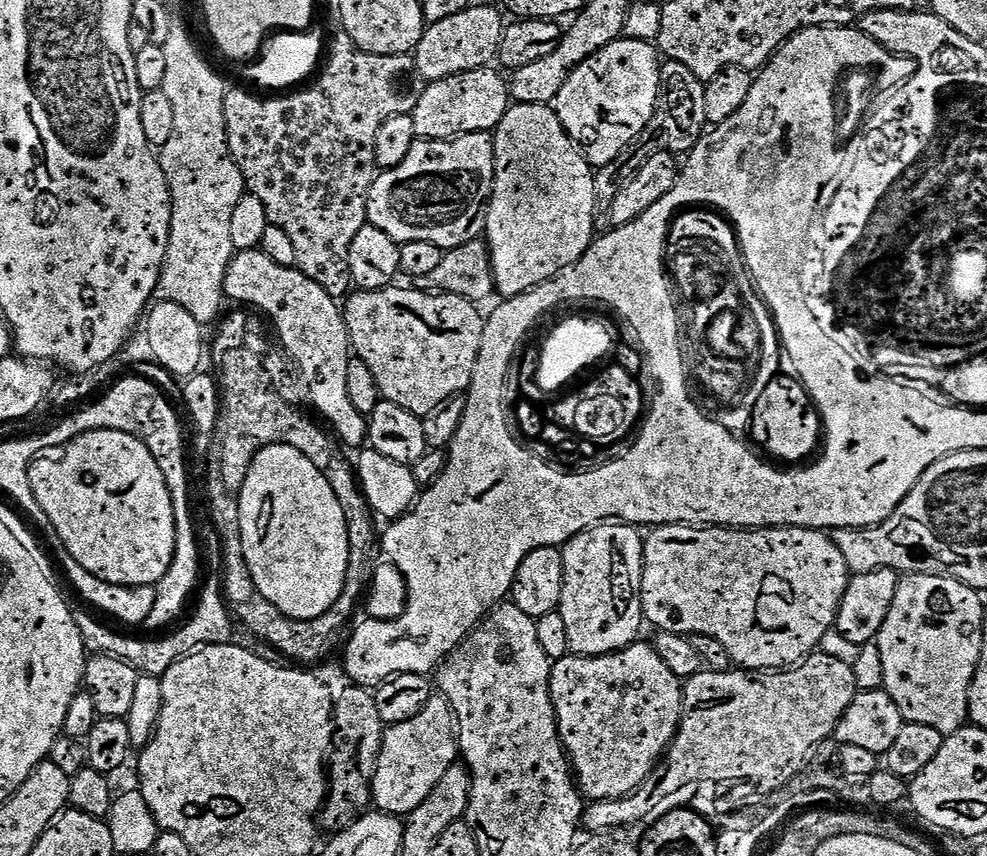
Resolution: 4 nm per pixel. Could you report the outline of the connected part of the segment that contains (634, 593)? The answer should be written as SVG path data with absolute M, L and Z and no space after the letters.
M601 522L585 528L573 540L563 545L564 589L558 611L566 622L569 653L577 656L605 656L637 643L640 624L645 623L640 601L640 576L644 573L644 542L639 527L623 522Z

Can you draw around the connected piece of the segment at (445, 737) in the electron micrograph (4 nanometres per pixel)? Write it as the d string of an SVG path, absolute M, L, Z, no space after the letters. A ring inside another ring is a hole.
M434 698L422 711L414 714L414 718L385 727L384 741L372 775L372 804L379 811L387 812L389 816L407 817L409 812L426 802L434 786L438 786L441 778L457 763L458 736L454 731L452 719L452 710L445 700Z

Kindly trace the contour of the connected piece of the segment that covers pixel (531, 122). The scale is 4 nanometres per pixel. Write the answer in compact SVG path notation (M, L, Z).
M513 103L500 124L495 128L494 139L496 142L496 180L492 183L492 198L486 205L483 235L486 237L488 253L492 259L492 279L495 291L497 293L501 292L501 297L507 298L521 296L523 292L529 292L532 288L537 288L539 284L544 284L552 277L559 276L564 269L572 267L584 256L584 252L592 245L594 239L592 227L596 224L598 212L596 191L594 190L596 177L592 165L589 164L588 159L580 151L578 145L568 136L568 131L564 129L562 122L556 117L555 111L549 105Z

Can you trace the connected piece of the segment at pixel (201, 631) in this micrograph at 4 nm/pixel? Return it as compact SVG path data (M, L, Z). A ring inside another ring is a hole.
M219 583L208 584L204 589L202 588L199 589L200 601L197 602L192 617L177 632L172 632L169 636L157 635L157 640L143 640L140 636L123 636L122 633L115 632L114 629L107 628L104 624L99 624L95 620L97 617L91 611L88 611L89 613L77 611L75 613L76 625L84 639L85 649L92 654L118 658L130 665L140 676L161 677L166 674L166 670L170 670L170 666L174 666L174 662L178 662L191 652L196 652L206 646L229 643L233 639L232 620L234 624L234 616L233 613L232 616L228 613L230 608L226 603L221 585Z

